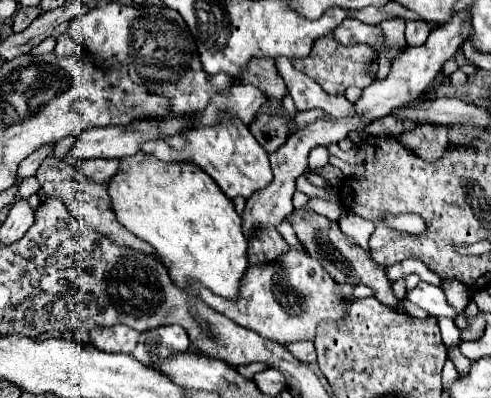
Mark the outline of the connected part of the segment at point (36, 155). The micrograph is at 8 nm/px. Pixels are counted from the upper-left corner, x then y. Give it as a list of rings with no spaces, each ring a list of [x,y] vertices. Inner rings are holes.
[[[44,145],[44,147],[40,147],[38,151],[34,151],[30,157],[26,157],[26,159],[20,163],[20,167],[18,167],[18,177],[16,177],[16,185],[20,185],[20,183],[22,183],[24,179],[28,179],[28,177],[34,177],[36,169],[40,167],[40,161],[42,161],[44,157],[52,155],[52,147],[54,147],[54,145]]]

